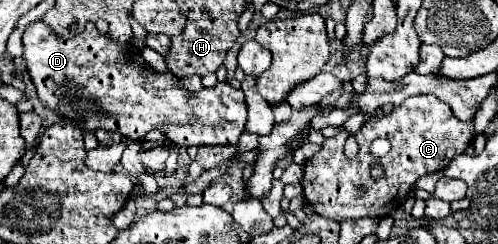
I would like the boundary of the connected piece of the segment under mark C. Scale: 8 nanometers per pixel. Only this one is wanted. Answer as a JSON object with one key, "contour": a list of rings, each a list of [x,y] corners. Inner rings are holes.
{"contour":[[[426,94],[404,100],[382,118],[368,118],[360,132],[356,132],[354,136],[360,144],[360,152],[356,158],[350,160],[344,156],[342,148],[346,136],[342,136],[340,132],[334,138],[326,138],[320,150],[304,164],[302,188],[306,202],[314,208],[316,214],[336,222],[390,216],[404,204],[406,196],[420,176],[444,170],[454,160],[454,156],[466,152],[466,148],[474,140],[474,120],[462,122],[454,116],[452,108],[446,102],[438,100],[432,94]],[[378,136],[390,140],[392,144],[392,150],[384,158],[376,158],[370,154],[370,142]],[[372,164],[380,164],[384,168],[384,176],[374,180],[370,174]],[[362,186],[366,188],[364,198],[360,198]]]}

